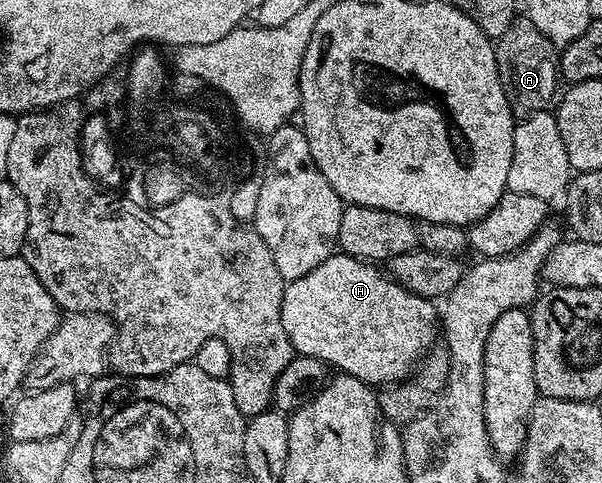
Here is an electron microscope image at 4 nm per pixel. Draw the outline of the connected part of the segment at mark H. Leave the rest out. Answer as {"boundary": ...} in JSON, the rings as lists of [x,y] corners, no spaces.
{"boundary":[[[343,252],[333,254],[332,257],[325,260],[322,264],[318,264],[318,268],[314,268],[314,272],[306,272],[306,276],[289,282],[284,287],[284,295],[282,296],[282,328],[286,328],[286,336],[292,342],[293,351],[297,355],[305,354],[311,358],[322,360],[324,365],[333,371],[361,378],[362,381],[367,382],[373,388],[384,388],[389,384],[399,384],[405,381],[415,371],[412,369],[415,368],[416,361],[435,344],[436,326],[438,330],[438,306],[433,299],[423,298],[406,288],[402,288],[402,284],[395,282],[391,274],[385,272],[379,265],[362,258],[351,258],[349,254]]]}

